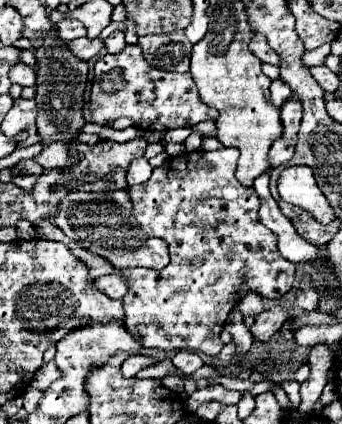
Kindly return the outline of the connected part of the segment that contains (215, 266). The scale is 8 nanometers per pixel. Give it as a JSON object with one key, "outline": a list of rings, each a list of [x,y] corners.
{"outline":[[[221,148],[215,152],[185,152],[181,156],[175,158],[167,158],[165,164],[161,164],[159,168],[153,168],[153,176],[139,186],[131,186],[129,188],[129,196],[133,202],[133,216],[137,221],[139,228],[148,234],[149,237],[161,237],[169,244],[170,262],[161,270],[125,270],[125,276],[129,278],[129,294],[125,294],[123,304],[125,304],[125,324],[129,326],[129,330],[133,328],[133,332],[143,336],[143,346],[145,348],[161,348],[161,350],[201,350],[207,356],[217,356],[223,348],[223,342],[219,340],[219,332],[223,330],[229,312],[233,310],[233,306],[249,292],[255,290],[257,294],[265,296],[265,298],[279,298],[283,296],[287,290],[291,290],[293,280],[295,280],[295,264],[281,258],[281,254],[277,254],[277,238],[275,234],[271,234],[271,230],[267,230],[261,222],[259,222],[259,198],[255,194],[255,190],[251,186],[243,186],[237,178],[235,178],[235,168],[237,168],[237,158],[239,158],[239,150],[237,148]]]}

